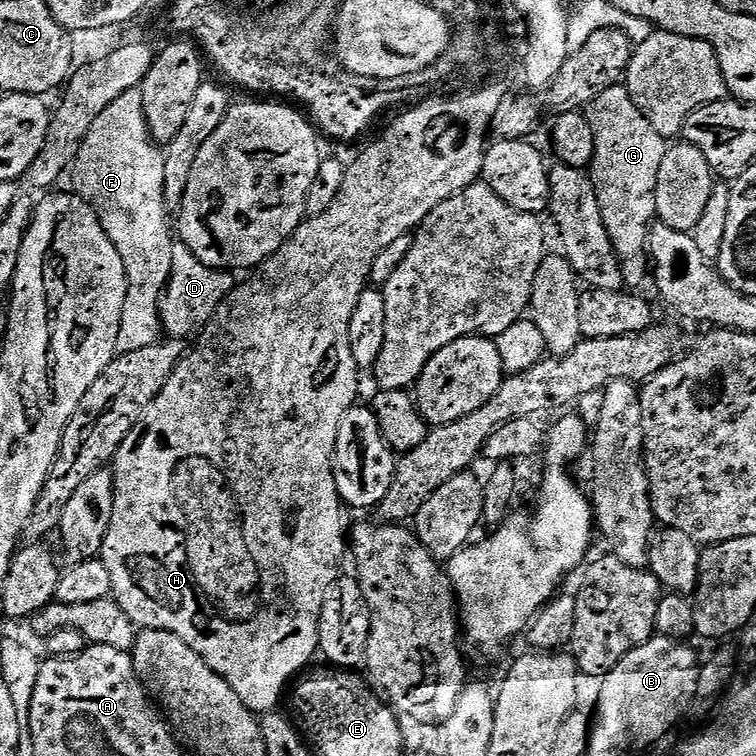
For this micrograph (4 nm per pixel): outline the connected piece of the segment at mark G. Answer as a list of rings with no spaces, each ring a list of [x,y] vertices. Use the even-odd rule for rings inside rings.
[[[623,83],[602,88],[591,100],[592,105],[586,108],[586,115],[594,138],[594,154],[590,165],[592,185],[596,188],[598,206],[602,210],[602,222],[610,234],[614,250],[620,255],[625,285],[636,286],[632,284],[640,284],[650,276],[650,229],[656,216],[656,178],[664,157],[666,140],[658,134],[658,130],[654,130],[654,126],[650,126]]]

